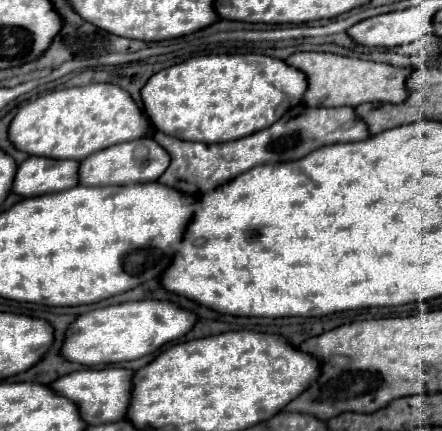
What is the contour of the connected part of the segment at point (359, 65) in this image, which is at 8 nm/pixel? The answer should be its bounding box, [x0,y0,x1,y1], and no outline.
[286,52,410,106]

